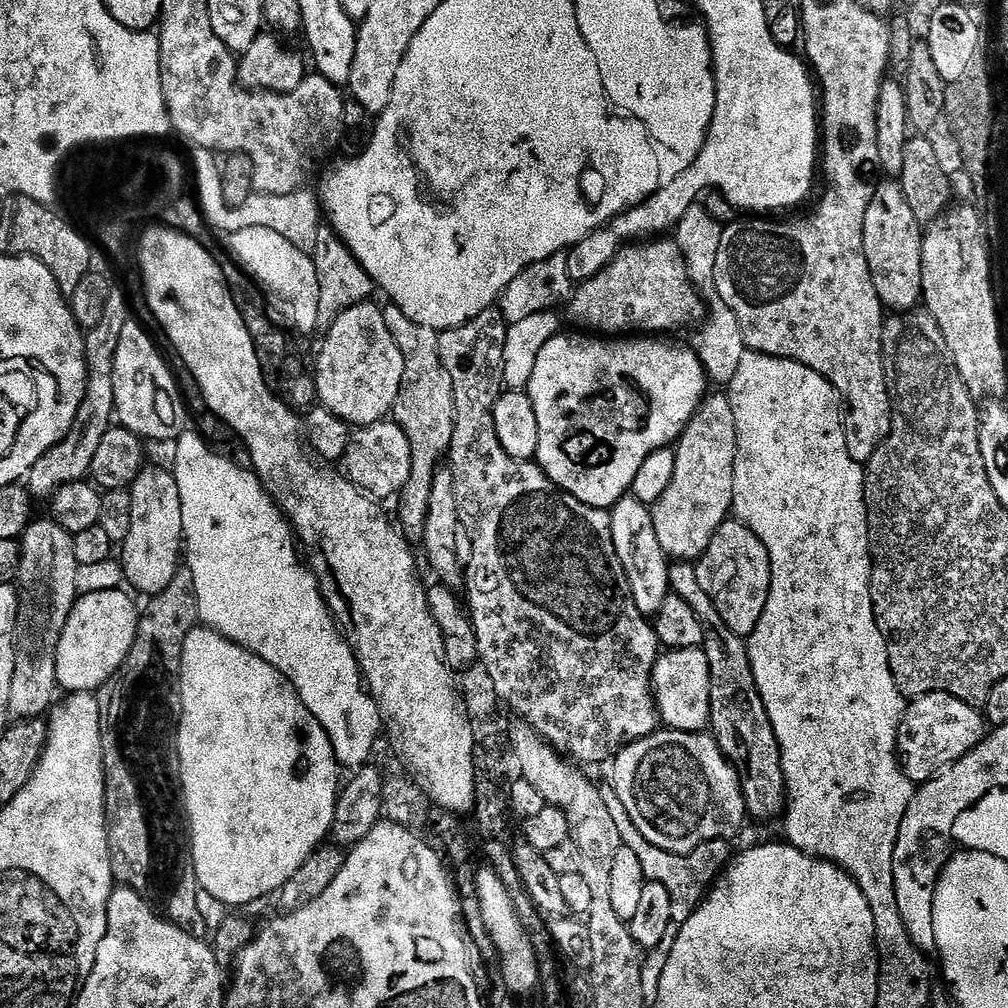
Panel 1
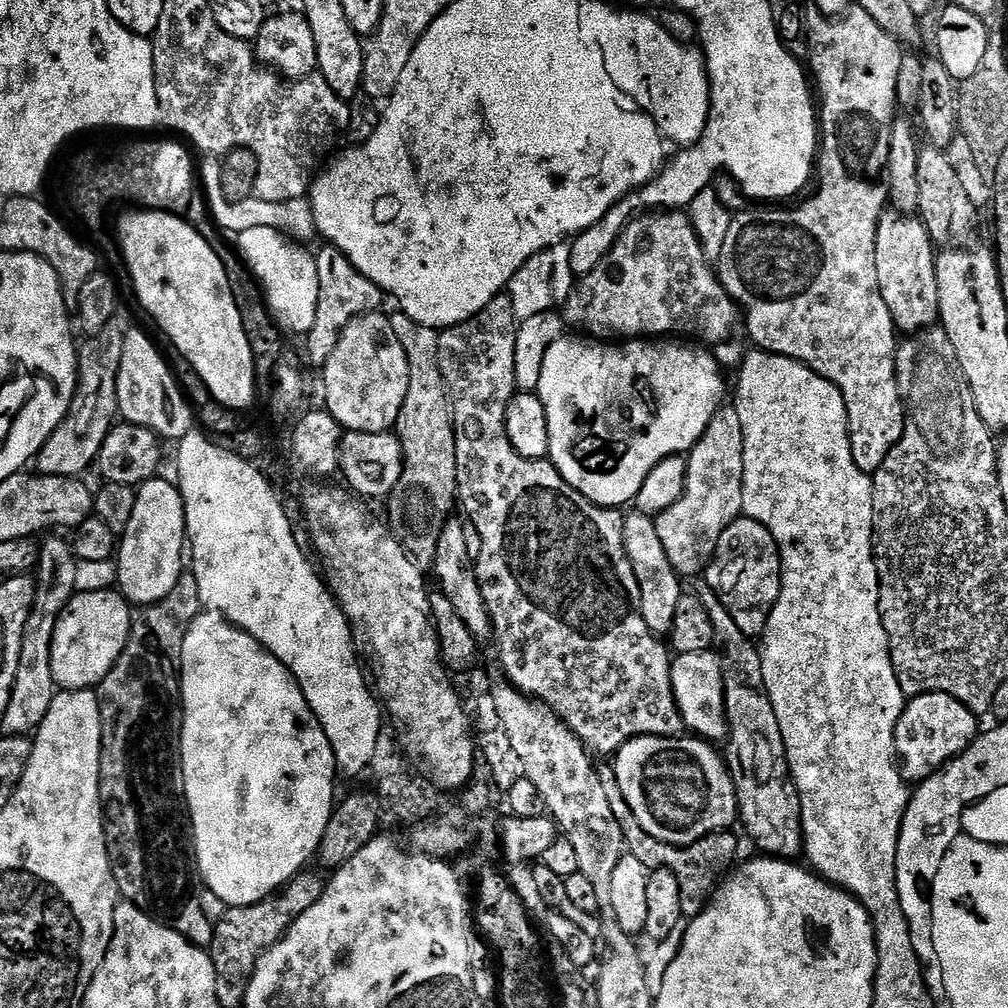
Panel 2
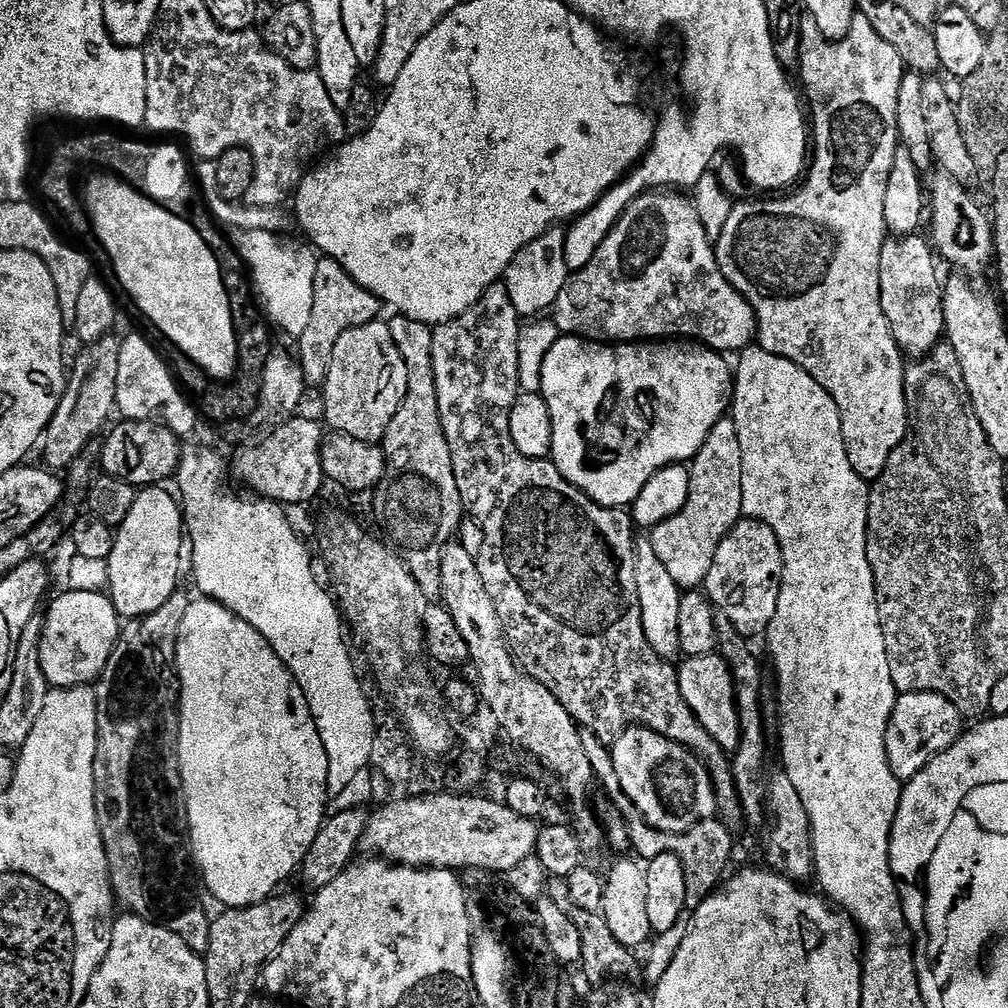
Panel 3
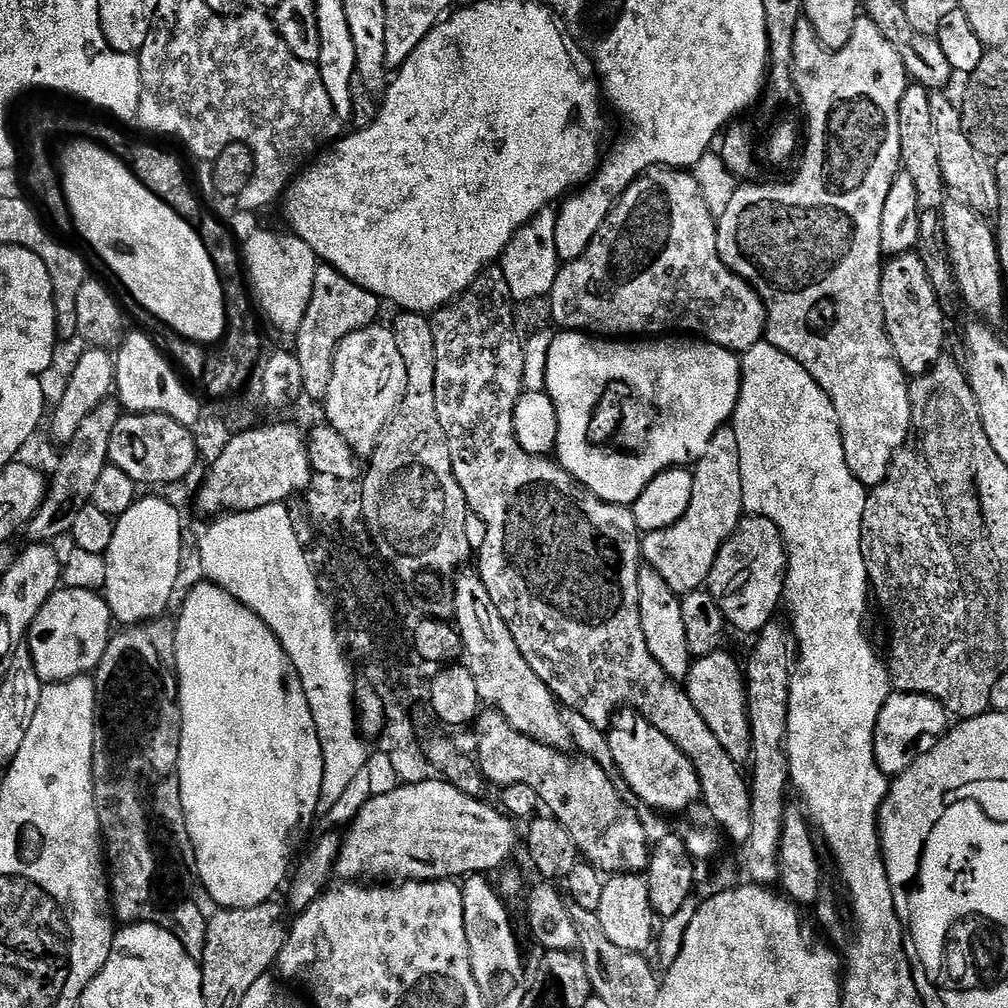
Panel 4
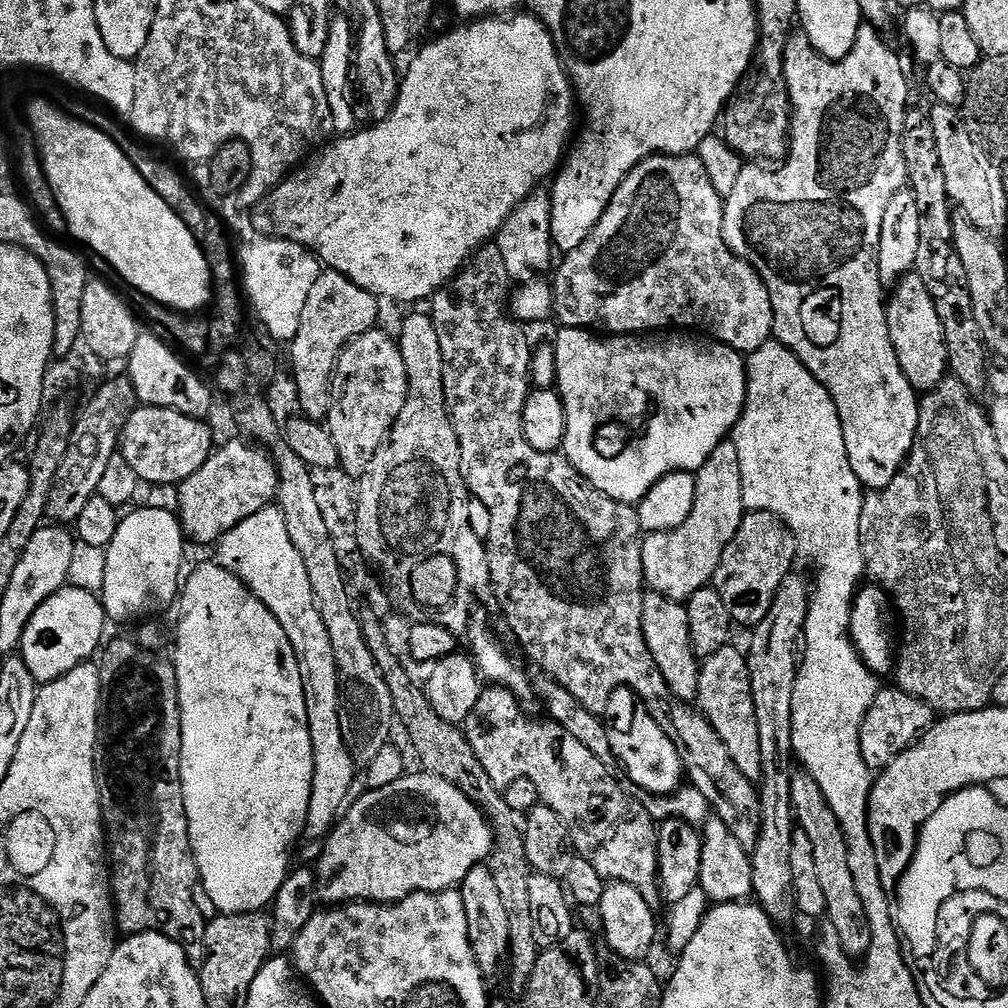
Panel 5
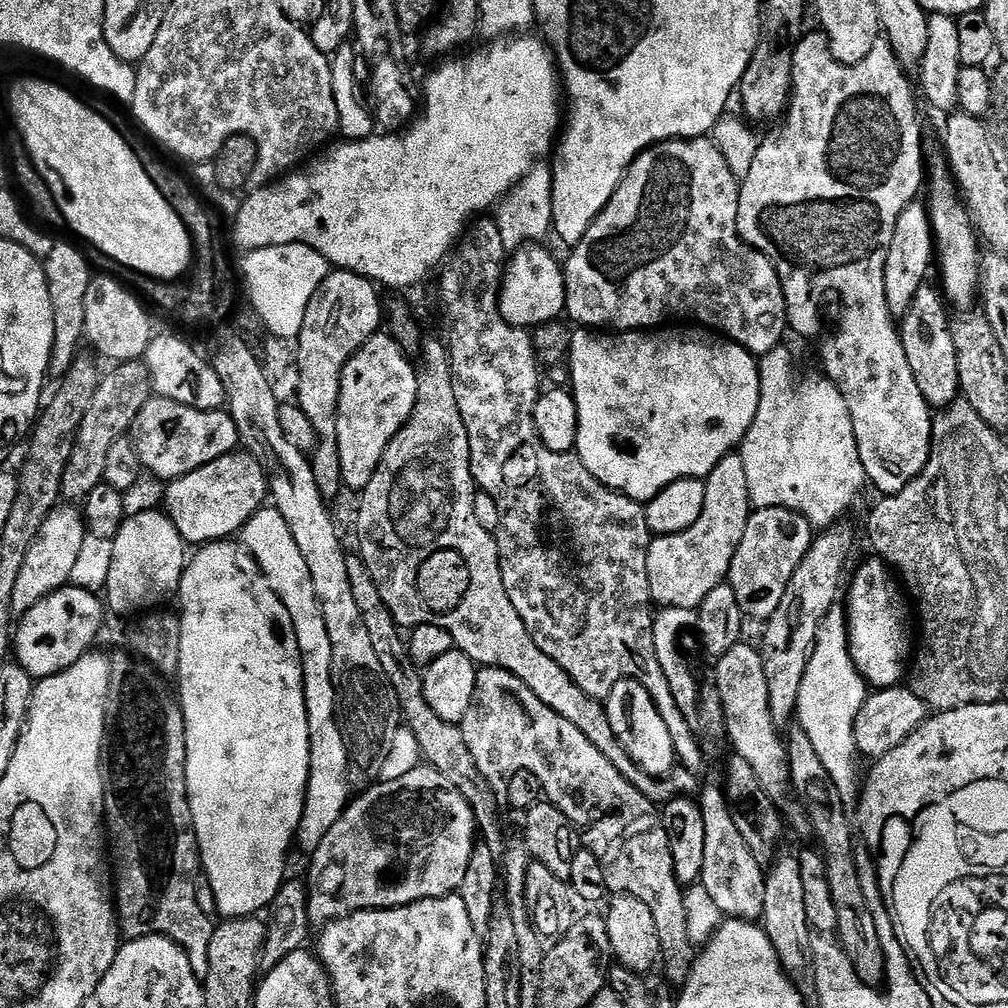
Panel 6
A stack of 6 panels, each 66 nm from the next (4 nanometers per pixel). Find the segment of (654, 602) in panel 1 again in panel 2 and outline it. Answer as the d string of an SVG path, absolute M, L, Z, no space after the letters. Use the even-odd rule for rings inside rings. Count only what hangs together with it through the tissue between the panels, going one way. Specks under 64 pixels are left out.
M629 511L624 516L624 545L630 558L630 566L634 570L634 578L638 582L638 605L646 626L655 632L657 637L664 638L672 631L674 614L682 595L681 577L677 576L674 566L670 566L670 558L666 558L666 550L662 550L662 540L658 538L658 530L653 517L645 512Z

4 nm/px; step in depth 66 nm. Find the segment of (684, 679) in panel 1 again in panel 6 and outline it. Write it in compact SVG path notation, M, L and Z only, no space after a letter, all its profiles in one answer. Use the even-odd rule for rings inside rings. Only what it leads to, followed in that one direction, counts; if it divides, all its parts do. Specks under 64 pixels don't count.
M737 642L726 654L715 661L716 692L720 695L720 704L724 707L724 728L728 731L728 740L732 743L735 755L754 770L754 778L762 790L774 802L781 802L790 796L788 779L788 749L776 741L778 726L770 718L768 706L768 687L764 674L764 663L759 651L745 642Z

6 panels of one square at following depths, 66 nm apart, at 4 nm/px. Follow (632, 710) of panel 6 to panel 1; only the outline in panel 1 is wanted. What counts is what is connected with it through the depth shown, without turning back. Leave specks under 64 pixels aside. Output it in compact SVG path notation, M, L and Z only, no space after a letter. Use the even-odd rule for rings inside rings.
M657 730L646 738L627 744L614 758L616 764L615 795L626 806L626 814L638 826L642 838L658 850L666 850L680 857L690 854L698 846L715 840L731 841L746 821L744 795L736 767L724 757L720 745L711 735L699 732Z

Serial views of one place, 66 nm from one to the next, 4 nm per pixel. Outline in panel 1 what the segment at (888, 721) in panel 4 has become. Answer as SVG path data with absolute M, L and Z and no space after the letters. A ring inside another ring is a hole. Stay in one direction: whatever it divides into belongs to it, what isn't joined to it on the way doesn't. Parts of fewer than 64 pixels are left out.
M927 692L925 696L915 697L905 707L904 716L900 719L900 729L896 732L900 766L914 786L925 784L970 754L970 750L977 748L985 735L986 720L981 709L972 708L945 692Z

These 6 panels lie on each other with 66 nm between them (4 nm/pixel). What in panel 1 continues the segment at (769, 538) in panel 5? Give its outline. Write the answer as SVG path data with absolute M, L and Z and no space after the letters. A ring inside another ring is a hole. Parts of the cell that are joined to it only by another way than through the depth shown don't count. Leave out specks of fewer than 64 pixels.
M732 518L714 534L710 546L696 564L698 582L712 597L723 623L741 638L747 638L758 626L766 610L772 586L772 563L764 543L746 525Z

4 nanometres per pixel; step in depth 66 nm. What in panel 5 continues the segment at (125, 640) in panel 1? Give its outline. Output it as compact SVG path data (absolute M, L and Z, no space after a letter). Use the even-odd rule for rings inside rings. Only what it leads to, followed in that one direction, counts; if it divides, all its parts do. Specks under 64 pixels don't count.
M65 586L46 598L46 602L42 602L38 610L34 610L18 649L30 674L34 674L37 685L54 682L62 678L62 674L70 674L70 670L74 670L79 664L89 663L105 643L104 624L106 625L104 606L101 597L95 592Z

